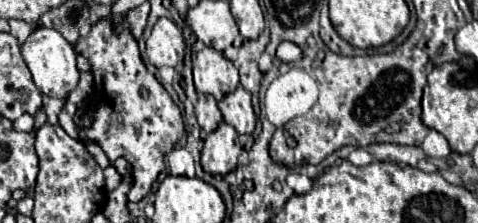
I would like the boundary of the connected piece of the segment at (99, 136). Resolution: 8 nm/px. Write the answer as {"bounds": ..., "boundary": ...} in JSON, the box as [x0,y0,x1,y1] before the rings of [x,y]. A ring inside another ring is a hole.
{"bounds":[75,18,185,202],"boundary":[[[101,18],[91,26],[89,34],[75,44],[75,50],[89,60],[95,84],[93,122],[87,128],[77,128],[79,142],[101,146],[109,160],[123,156],[133,172],[133,186],[127,200],[139,202],[165,168],[165,154],[185,132],[181,112],[157,78],[147,72],[127,20],[123,20],[121,32],[115,32],[111,18]]]}

